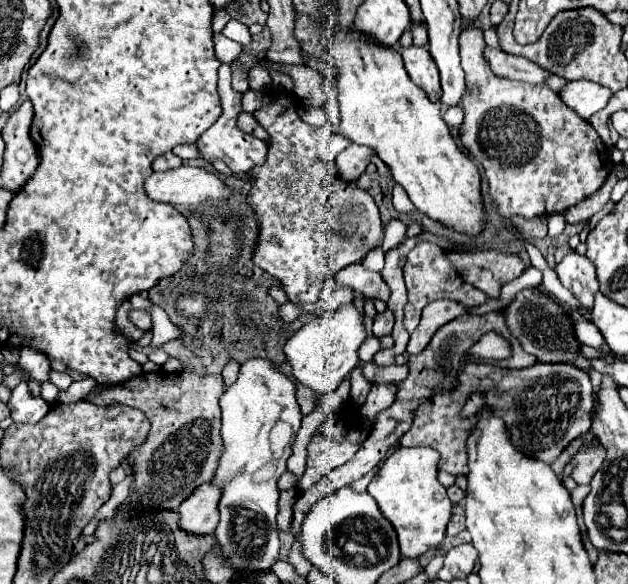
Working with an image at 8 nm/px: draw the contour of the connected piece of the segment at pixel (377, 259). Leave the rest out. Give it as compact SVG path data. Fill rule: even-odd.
M375 248L373 252L369 252L369 256L365 256L361 260L361 266L363 268L375 270L375 272L381 272L383 270L383 264L385 264L385 256L383 256L383 250L381 248Z

